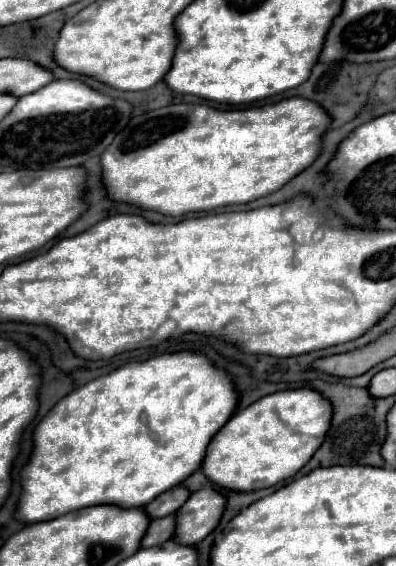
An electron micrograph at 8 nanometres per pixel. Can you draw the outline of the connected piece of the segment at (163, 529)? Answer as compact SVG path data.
M165 516L165 518L159 518L159 520L151 520L149 524L149 530L141 542L141 548L149 548L149 546L155 546L155 544L163 544L165 540L169 540L175 532L175 516Z

